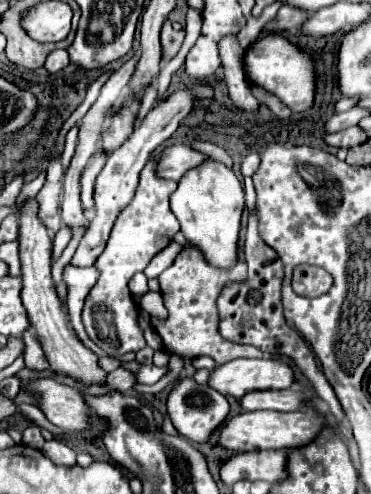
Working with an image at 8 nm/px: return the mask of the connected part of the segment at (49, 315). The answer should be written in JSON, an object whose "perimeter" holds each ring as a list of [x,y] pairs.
{"perimeter":[[[26,202],[20,208],[20,260],[22,260],[22,302],[28,310],[28,318],[32,322],[32,328],[38,336],[40,346],[44,348],[44,354],[50,362],[50,368],[58,374],[74,376],[86,384],[102,384],[106,372],[98,366],[98,356],[88,350],[74,334],[68,312],[64,304],[56,296],[56,286],[50,276],[52,268],[52,234],[48,228],[38,220],[38,204]]]}

